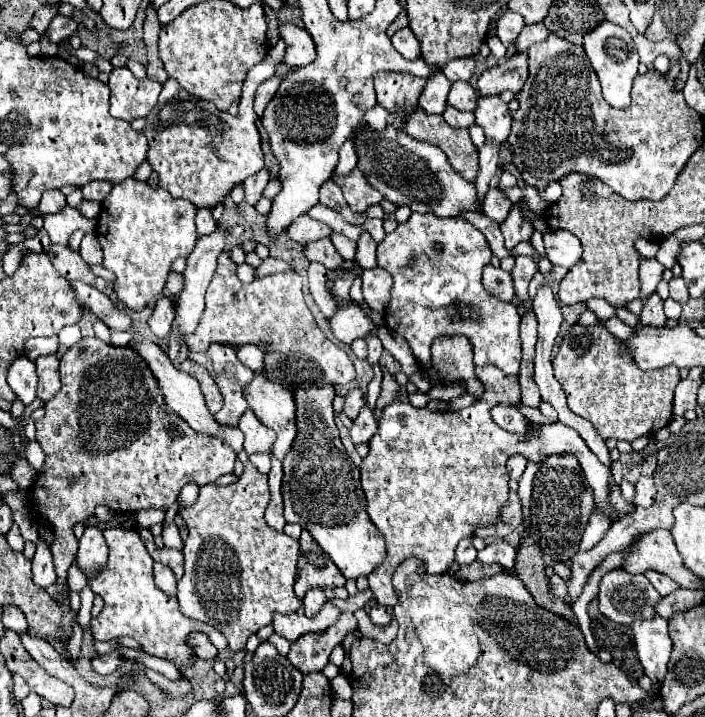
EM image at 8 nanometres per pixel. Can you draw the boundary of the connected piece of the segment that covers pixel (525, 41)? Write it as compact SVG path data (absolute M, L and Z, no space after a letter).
M531 24L531 26L525 26L523 32L519 34L519 38L515 40L515 52L525 52L533 42L539 42L539 40L545 40L551 32L545 28L545 24Z

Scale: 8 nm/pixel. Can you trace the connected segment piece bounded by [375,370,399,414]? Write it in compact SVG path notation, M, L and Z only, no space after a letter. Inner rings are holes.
M385 370L383 372L383 382L381 382L381 394L377 398L377 406L375 406L375 414L379 414L385 406L389 406L391 402L397 400L399 394L399 384L395 382L395 378Z

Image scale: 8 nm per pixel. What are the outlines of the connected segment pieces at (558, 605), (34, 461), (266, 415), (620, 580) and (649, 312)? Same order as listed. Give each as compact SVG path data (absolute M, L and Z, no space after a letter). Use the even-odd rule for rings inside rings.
M525 534L523 544L519 546L519 558L515 564L515 574L519 576L519 580L525 584L525 588L529 590L529 594L533 596L533 600L541 608L565 618L567 622L577 624L577 618L573 614L571 606L565 604L561 598L555 598L553 592L549 590L549 578L545 574L543 552L529 534Z
M27 438L27 444L29 444L29 448L25 448L27 460L31 462L31 466L33 466L35 470L41 470L41 468L43 468L45 454L43 454L43 450L41 450L39 442L37 442L37 440L31 440L31 438Z
M255 374L249 386L243 388L243 396L249 402L249 408L255 416L269 428L277 432L273 454L283 460L291 442L295 440L295 398L291 390L263 378L263 374Z
M611 570L599 582L599 610L617 624L651 618L659 600L659 592L643 574L631 576L623 570Z
M651 294L645 300L643 312L641 312L641 322L647 326L663 326L667 322L667 316L663 312L663 300L657 294Z

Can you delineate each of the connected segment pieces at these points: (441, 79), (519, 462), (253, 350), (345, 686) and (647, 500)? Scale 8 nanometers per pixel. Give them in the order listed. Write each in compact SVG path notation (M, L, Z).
M443 72L427 78L427 84L419 96L419 108L427 114L443 114L447 108L447 94L451 82L443 76Z
M513 456L513 458L507 462L507 468L509 468L509 474L511 474L513 480L519 480L519 478L521 478L525 466L527 466L527 460L525 460L523 456Z
M241 346L241 350L237 352L237 358L247 368L251 368L253 372L263 372L265 370L265 360L263 360L265 356L257 346Z
M337 674L329 684L331 684L331 690L337 698L351 698L351 684L349 684L347 676Z
M641 476L635 484L635 506L651 506L655 502L657 489L649 476Z

